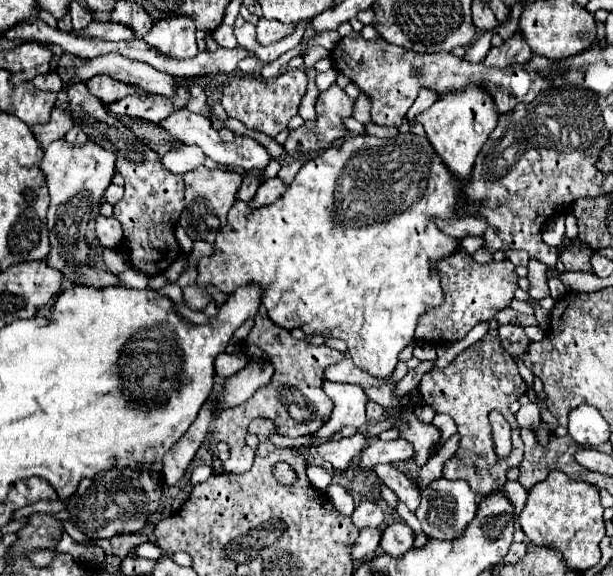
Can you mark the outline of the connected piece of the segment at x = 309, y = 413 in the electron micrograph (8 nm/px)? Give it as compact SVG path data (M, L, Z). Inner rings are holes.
M257 315L255 325L247 337L247 343L259 345L271 357L269 361L275 365L275 377L261 387L249 401L239 407L223 409L221 415L215 419L213 437L217 441L229 443L230 457L224 462L227 473L240 474L247 472L253 465L252 448L246 444L247 427L255 417L271 419L277 425L277 433L285 437L299 437L299 435L313 435L317 433L325 421L331 417L333 401L323 391L325 369L343 359L343 353L327 347L327 345L311 345L299 339L293 339L289 331L277 327L269 319Z

